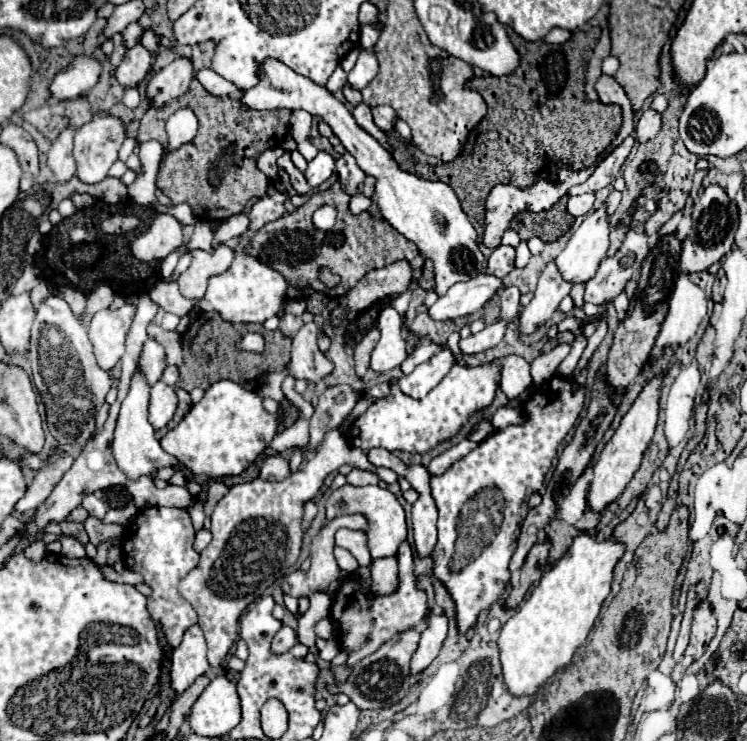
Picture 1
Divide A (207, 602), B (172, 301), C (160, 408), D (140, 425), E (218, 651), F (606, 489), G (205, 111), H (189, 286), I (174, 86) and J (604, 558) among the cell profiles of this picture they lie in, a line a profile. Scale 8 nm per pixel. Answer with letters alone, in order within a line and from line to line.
A E
B
C
D
F
G
H
I
J

